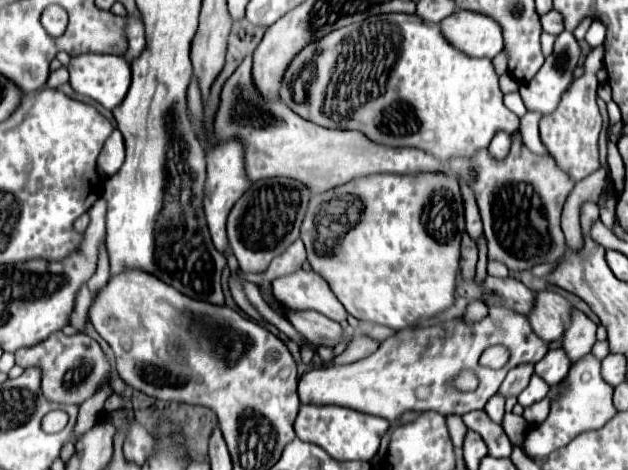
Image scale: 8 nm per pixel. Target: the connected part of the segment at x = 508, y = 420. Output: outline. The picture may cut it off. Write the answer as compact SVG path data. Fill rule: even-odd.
M505 413L503 417L503 429L505 433L511 437L513 445L521 445L523 447L523 439L525 439L525 429L527 429L527 421L515 413Z

